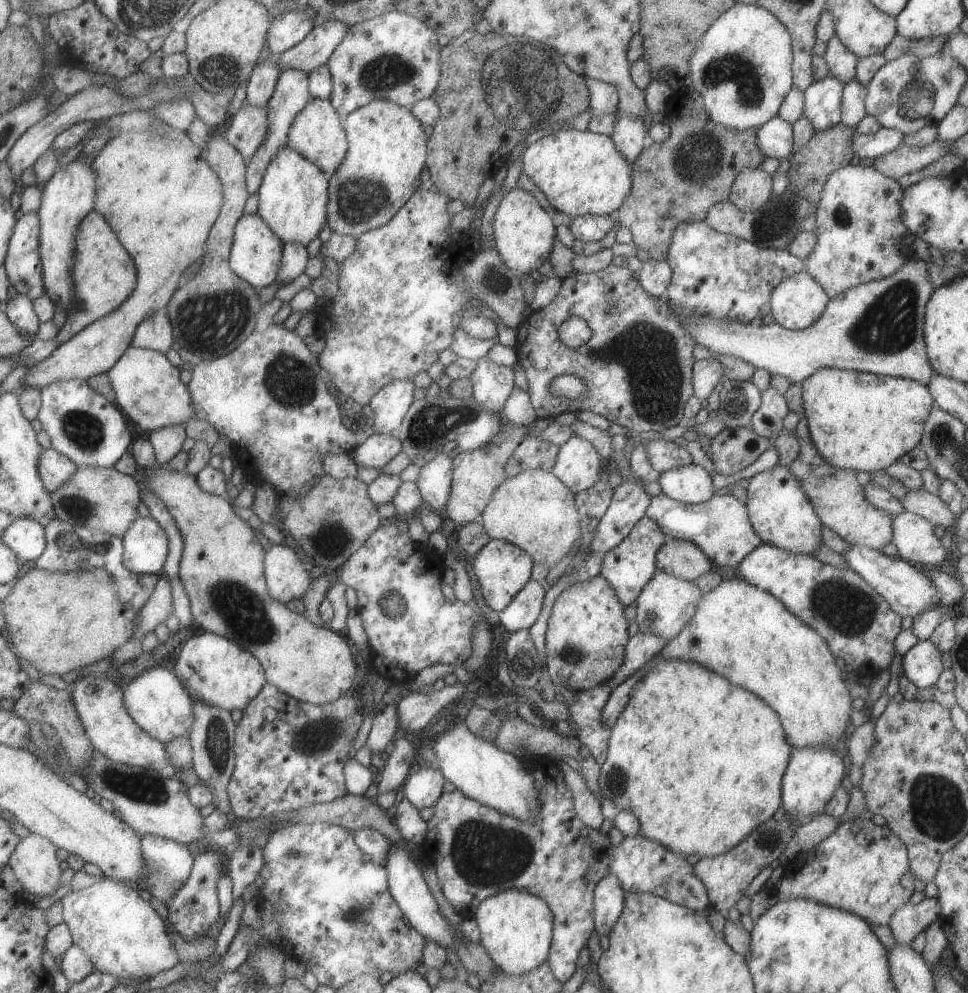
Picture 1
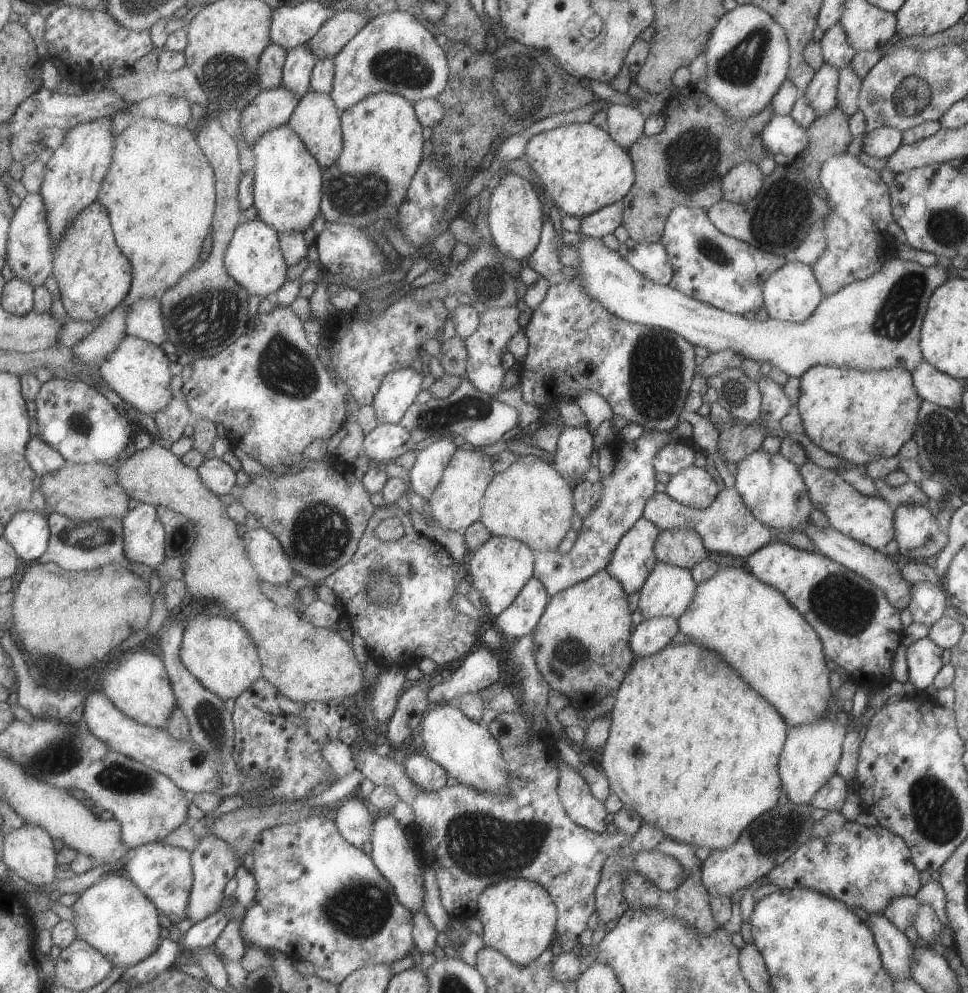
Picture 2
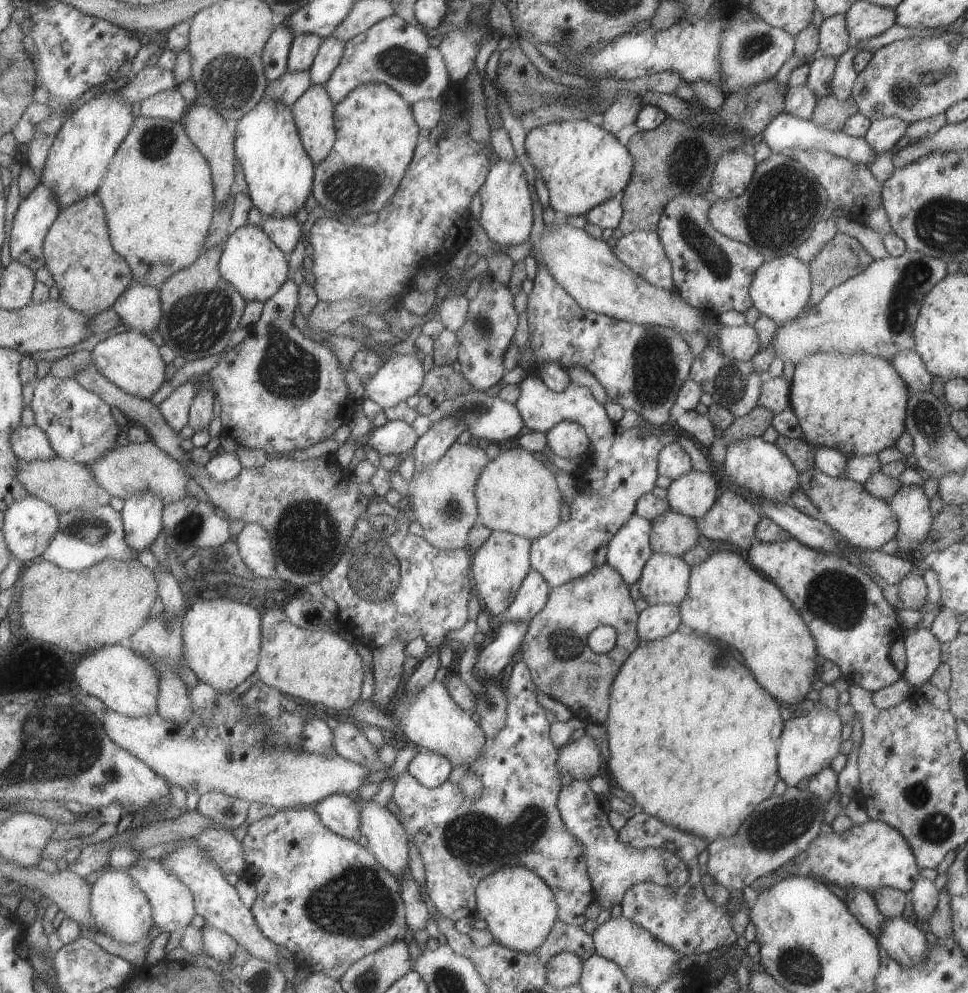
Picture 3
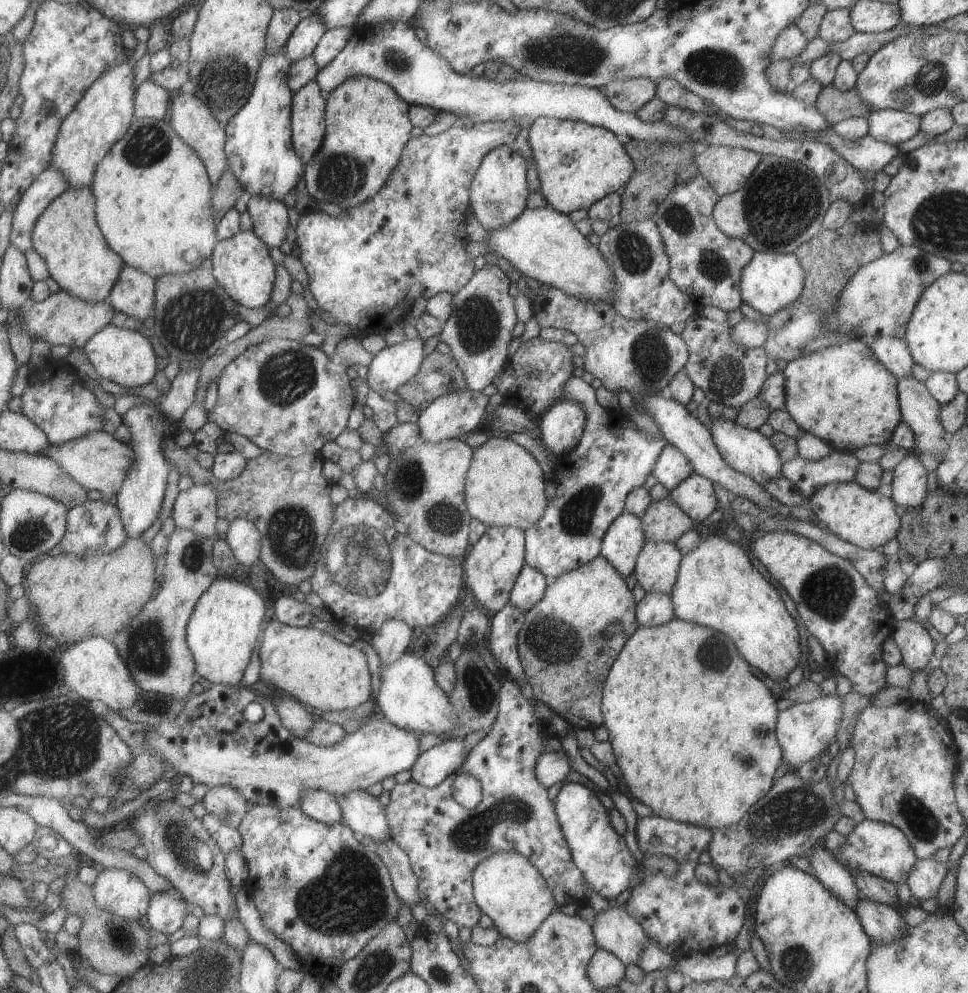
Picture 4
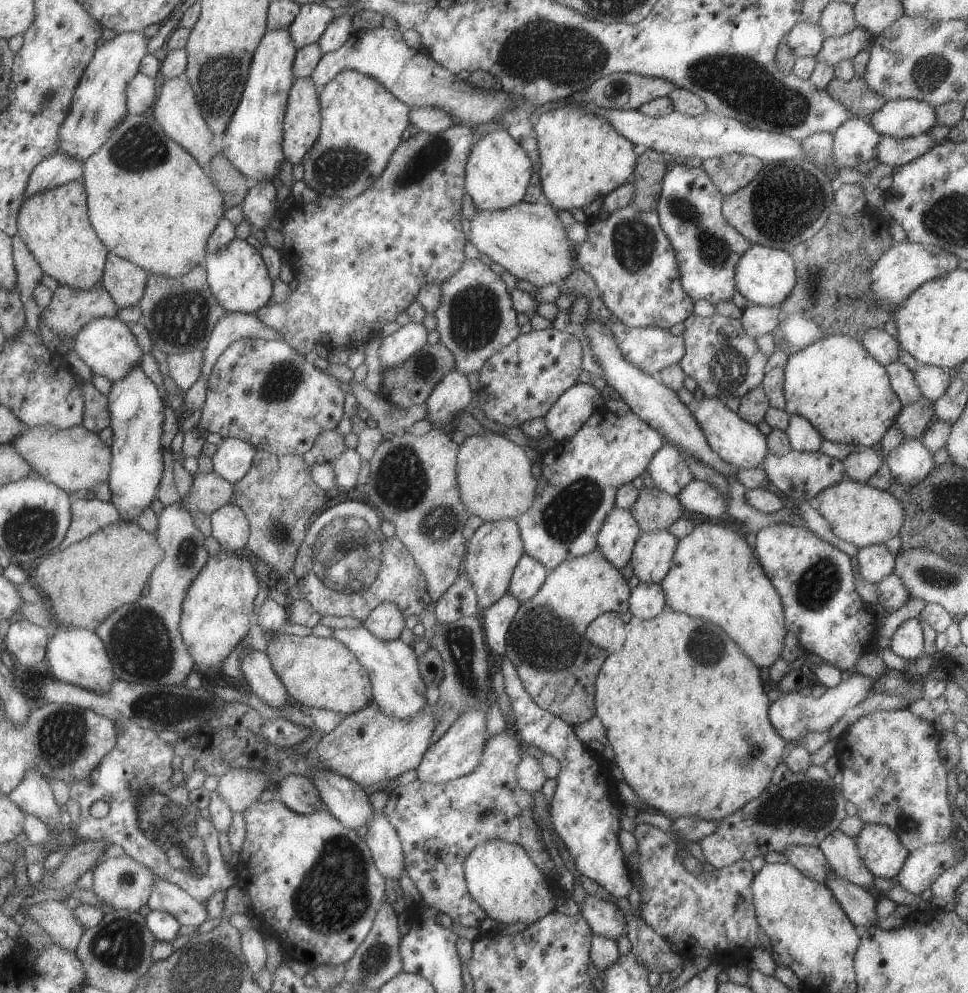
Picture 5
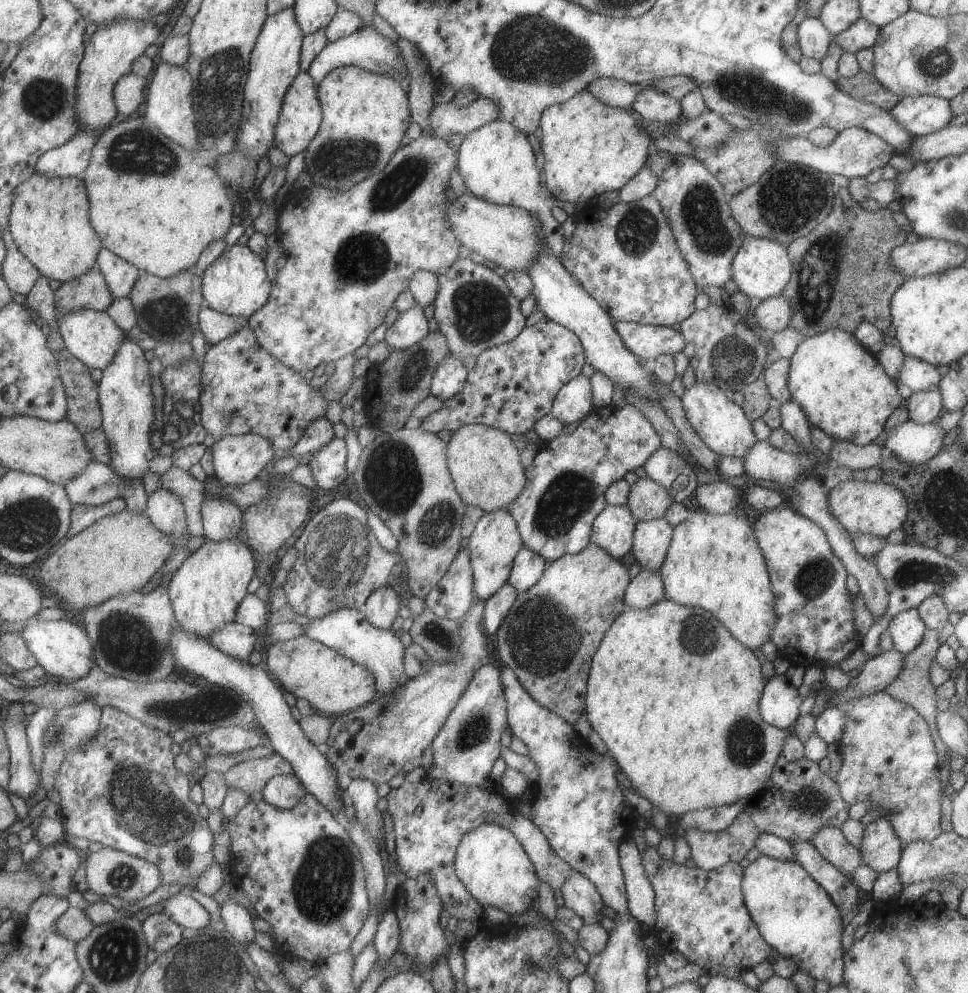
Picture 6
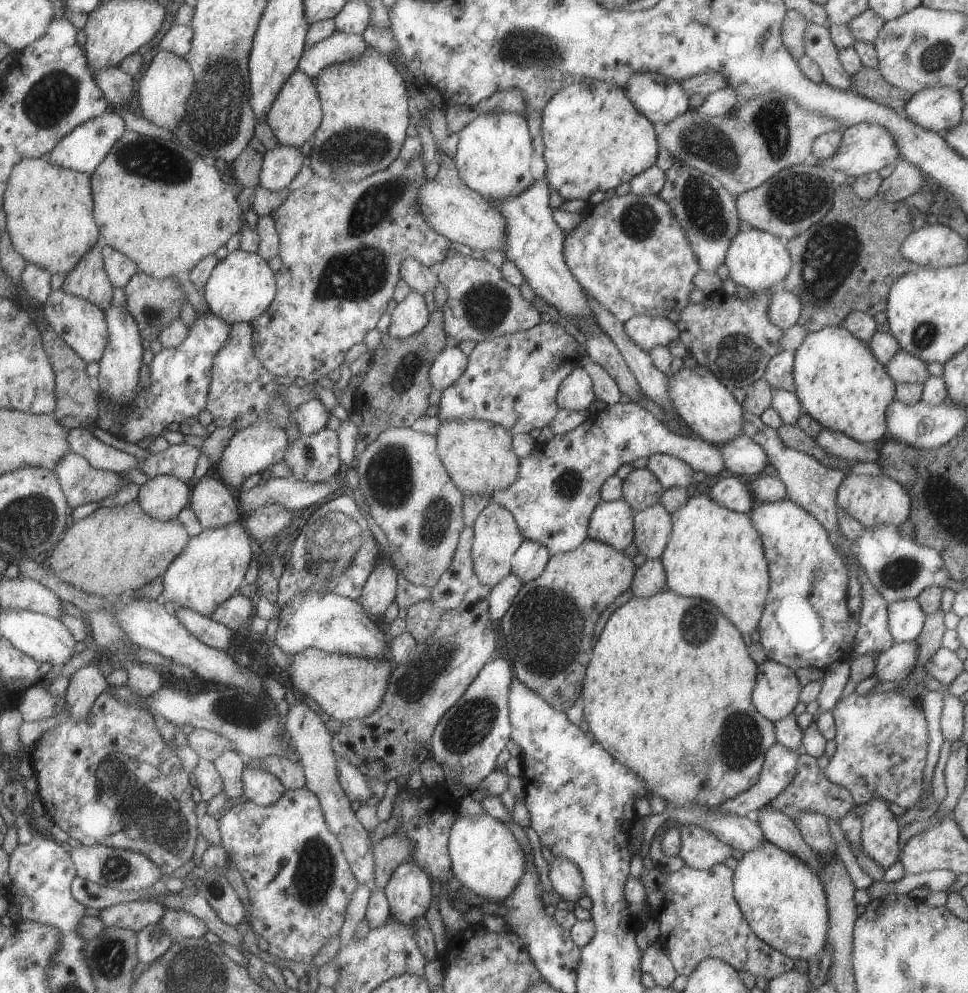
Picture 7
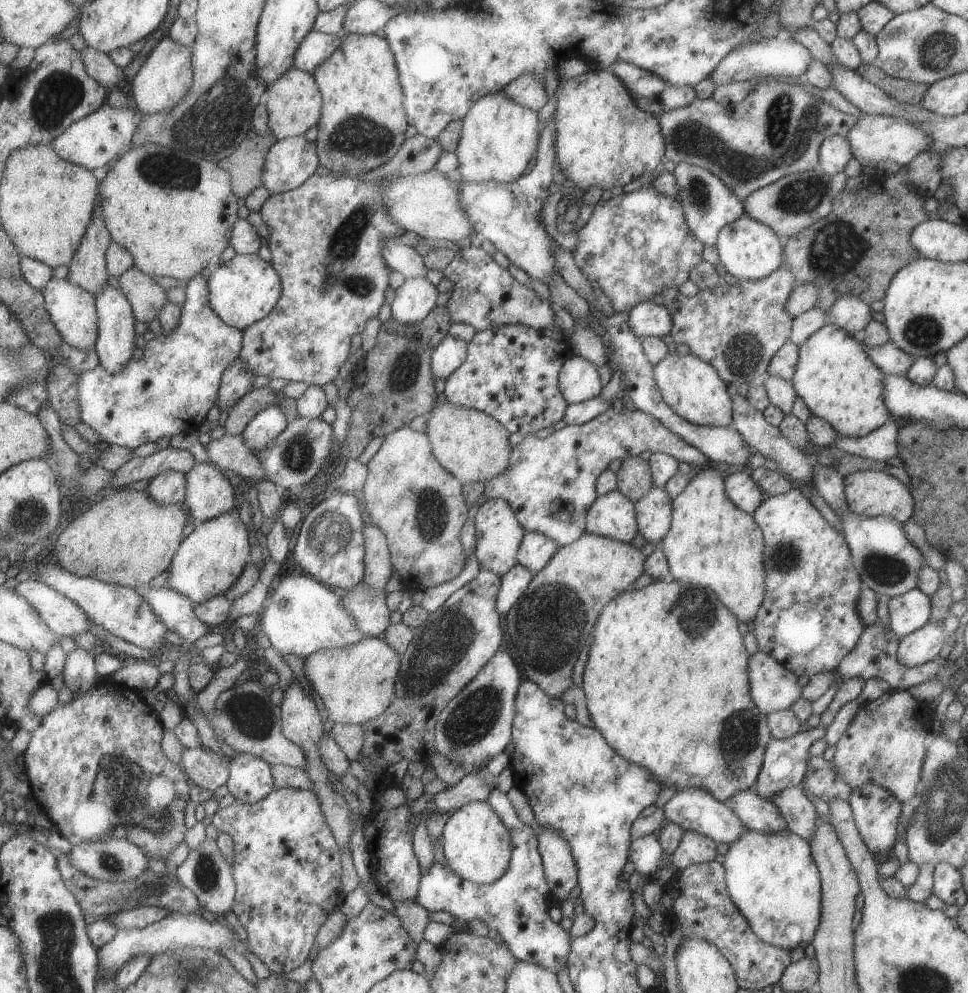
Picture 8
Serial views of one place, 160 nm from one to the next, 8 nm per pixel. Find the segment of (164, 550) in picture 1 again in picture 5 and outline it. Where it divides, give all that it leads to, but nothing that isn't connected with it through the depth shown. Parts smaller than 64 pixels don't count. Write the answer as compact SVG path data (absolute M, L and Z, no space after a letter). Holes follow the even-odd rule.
M134 367L120 381L113 381L108 399L113 440L110 445L112 460L110 476L107 480L110 488L110 501L119 511L120 521L135 521L155 498L163 460L166 455L159 443L161 424L163 424L164 403L159 397L155 384Z

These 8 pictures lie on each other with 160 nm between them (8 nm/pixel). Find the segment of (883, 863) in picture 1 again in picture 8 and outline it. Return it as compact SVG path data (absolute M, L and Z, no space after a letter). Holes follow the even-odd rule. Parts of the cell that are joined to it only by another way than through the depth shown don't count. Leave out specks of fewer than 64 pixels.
M863 784L851 790L849 798L847 798L854 824L865 847L871 852L874 858L881 858L887 850L892 852L895 843L895 835L897 834L897 818L900 816L902 804L883 788L877 784Z

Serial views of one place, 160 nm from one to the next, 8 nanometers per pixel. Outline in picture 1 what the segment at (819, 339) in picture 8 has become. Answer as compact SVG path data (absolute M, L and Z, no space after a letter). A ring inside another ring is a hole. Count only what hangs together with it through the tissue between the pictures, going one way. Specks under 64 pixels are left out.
M824 367L805 378L801 383L801 408L805 414L809 438L818 454L834 468L873 473L884 470L903 454L917 446L923 432L923 422L934 406L927 385L913 380L849 369Z

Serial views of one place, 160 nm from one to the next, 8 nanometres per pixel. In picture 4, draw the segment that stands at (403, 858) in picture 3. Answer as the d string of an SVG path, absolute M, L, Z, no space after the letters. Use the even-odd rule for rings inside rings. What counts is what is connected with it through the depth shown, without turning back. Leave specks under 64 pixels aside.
M364 789L349 791L339 796L342 823L353 832L369 836L373 844L390 838L390 828L384 807L377 797L369 795Z

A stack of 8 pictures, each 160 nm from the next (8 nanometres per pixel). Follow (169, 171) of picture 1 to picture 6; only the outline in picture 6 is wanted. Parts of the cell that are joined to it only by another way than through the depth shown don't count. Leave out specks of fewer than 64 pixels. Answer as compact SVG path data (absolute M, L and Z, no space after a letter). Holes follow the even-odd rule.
M133 114L126 118L118 118L108 128L103 130L103 134L98 136L95 146L92 148L91 157L88 160L88 168L85 169L85 186L88 193L88 219L91 225L96 229L100 237L103 248L113 251L113 254L119 258L125 259L125 262L132 263L140 271L147 274L166 279L181 271L187 271L190 266L196 264L199 253L214 240L224 238L229 226L231 225L231 202L227 198L227 185L214 169L203 164L195 155L186 151L182 146L170 141L163 136L159 129L146 120L144 116Z

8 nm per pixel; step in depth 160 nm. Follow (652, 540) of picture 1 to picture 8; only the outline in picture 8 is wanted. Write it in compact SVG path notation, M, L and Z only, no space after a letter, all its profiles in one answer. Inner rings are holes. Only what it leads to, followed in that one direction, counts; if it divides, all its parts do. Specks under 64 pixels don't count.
M618 490L596 496L585 516L584 532L630 542L636 533L634 503Z

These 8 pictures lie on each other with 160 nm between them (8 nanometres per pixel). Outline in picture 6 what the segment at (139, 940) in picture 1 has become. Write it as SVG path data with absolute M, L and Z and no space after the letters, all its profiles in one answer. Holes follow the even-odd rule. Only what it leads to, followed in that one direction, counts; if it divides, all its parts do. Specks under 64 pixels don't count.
M102 847L96 852L83 853L86 868L86 883L89 889L101 896L118 896L126 902L133 903L153 892L160 882L160 872L156 866L142 858Z

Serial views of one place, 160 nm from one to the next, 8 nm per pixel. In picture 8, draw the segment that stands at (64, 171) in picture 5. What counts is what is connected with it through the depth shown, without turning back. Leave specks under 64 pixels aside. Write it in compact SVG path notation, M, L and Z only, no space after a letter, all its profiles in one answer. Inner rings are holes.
M109 100L100 109L87 114L81 121L75 122L65 130L65 133L52 143L53 148L61 154L61 158L97 173L110 161L114 162L122 153L129 150L131 134L135 128L131 118L133 118L131 108L113 108L112 101Z

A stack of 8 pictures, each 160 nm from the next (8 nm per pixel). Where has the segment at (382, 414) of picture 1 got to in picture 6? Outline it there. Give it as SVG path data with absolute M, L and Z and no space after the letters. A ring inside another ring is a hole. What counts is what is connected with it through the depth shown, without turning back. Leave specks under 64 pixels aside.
M415 303L410 309L400 312L393 324L386 328L383 342L388 350L400 351L413 346L427 333L422 307Z

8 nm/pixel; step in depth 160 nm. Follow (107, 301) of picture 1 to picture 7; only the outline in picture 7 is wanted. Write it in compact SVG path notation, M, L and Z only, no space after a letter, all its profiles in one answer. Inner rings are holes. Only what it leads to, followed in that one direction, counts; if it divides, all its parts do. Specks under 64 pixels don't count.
M47 157L24 159L13 166L4 210L14 250L27 263L50 270L52 274L72 273L100 241L99 227L92 211L90 176L51 164Z

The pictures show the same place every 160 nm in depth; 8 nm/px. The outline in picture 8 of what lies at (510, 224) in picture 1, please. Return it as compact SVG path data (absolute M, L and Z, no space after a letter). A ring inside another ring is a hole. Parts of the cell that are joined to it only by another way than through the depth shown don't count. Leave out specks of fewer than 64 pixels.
M503 92L485 94L475 102L465 117L461 119L461 135L454 153L457 156L457 172L461 180L465 182L513 182L520 178L523 170L531 158L536 158L537 146L540 139L540 126L537 118L537 111L530 110L509 100Z

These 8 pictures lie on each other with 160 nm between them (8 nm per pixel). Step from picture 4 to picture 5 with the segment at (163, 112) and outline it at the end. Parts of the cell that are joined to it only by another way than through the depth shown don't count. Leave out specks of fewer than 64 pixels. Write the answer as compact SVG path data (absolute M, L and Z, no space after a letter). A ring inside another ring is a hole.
M138 72L126 88L126 111L128 115L138 115L153 106L157 98L155 77Z

